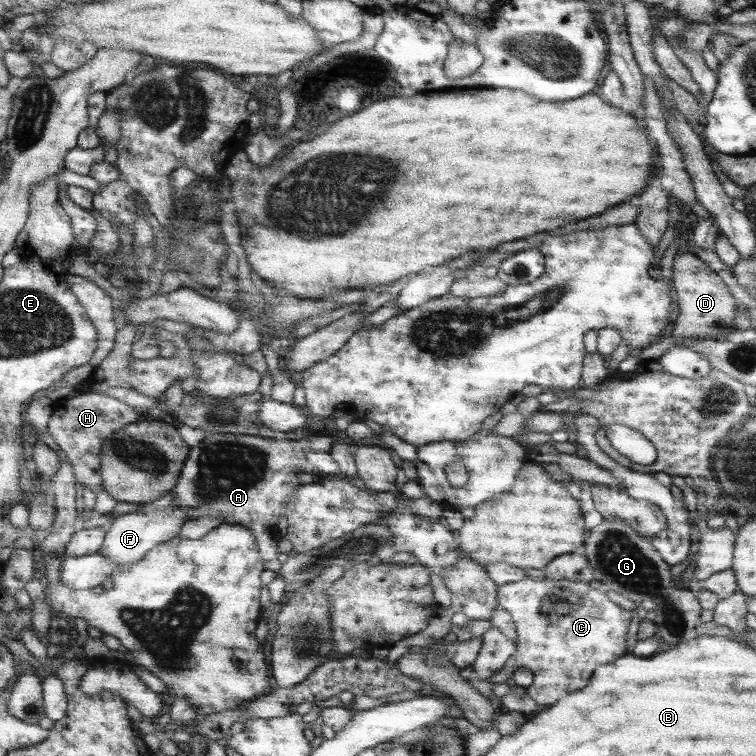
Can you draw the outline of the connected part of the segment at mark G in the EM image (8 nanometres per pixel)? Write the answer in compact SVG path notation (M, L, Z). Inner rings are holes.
M603 518L600 524L585 530L589 530L589 532L584 538L585 544L583 546L585 546L585 550L581 550L581 552L583 552L587 564L591 567L593 583L598 590L617 592L617 594L621 594L621 596L633 602L640 602L648 598L655 601L655 616L652 621L654 634L659 637L662 648L671 648L677 643L695 636L694 628L700 622L702 608L693 592L684 586L680 586L678 580L671 576L671 572L669 572L670 566L664 560L661 560L658 552L651 546L650 542L647 542L645 538L641 538L635 530L631 530L623 522L619 522L619 520L615 522L615 520L609 520L609 518Z

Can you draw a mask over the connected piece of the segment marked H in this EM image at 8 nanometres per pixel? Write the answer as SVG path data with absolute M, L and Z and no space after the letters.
M85 392L56 403L47 432L73 465L77 482L93 493L98 493L103 490L103 444L107 438L114 436L115 432L140 422L144 416L139 414L143 414L140 409L128 406L117 398L111 398L104 392Z

